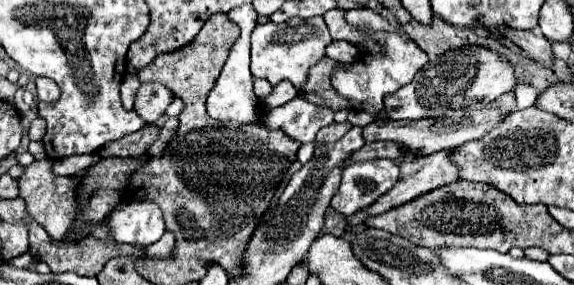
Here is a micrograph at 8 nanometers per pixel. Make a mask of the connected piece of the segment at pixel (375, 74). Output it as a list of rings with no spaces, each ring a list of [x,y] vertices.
[[[375,32],[373,36],[375,36],[375,40],[379,40],[379,44],[385,46],[383,60],[365,56],[363,60],[355,60],[353,64],[349,64],[349,68],[339,68],[331,80],[333,80],[335,90],[341,96],[345,96],[355,110],[365,110],[365,112],[377,116],[379,112],[385,112],[383,96],[393,94],[401,86],[409,84],[413,80],[413,76],[427,64],[427,54],[421,48],[417,48],[417,44],[409,36],[399,34],[399,32],[393,32],[393,34]]]

